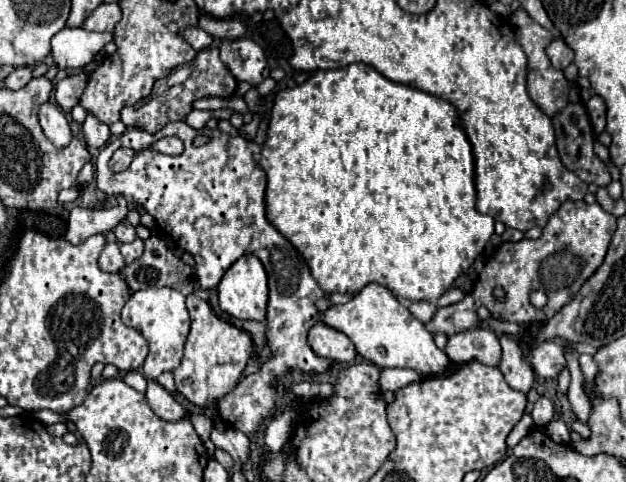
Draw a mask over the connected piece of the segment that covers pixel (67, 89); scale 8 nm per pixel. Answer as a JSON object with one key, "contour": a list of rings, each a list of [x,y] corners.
{"contour":[[[77,73],[77,75],[69,75],[61,81],[55,83],[55,103],[63,109],[63,111],[71,111],[77,103],[79,97],[83,93],[87,85],[87,75],[85,73]]]}

